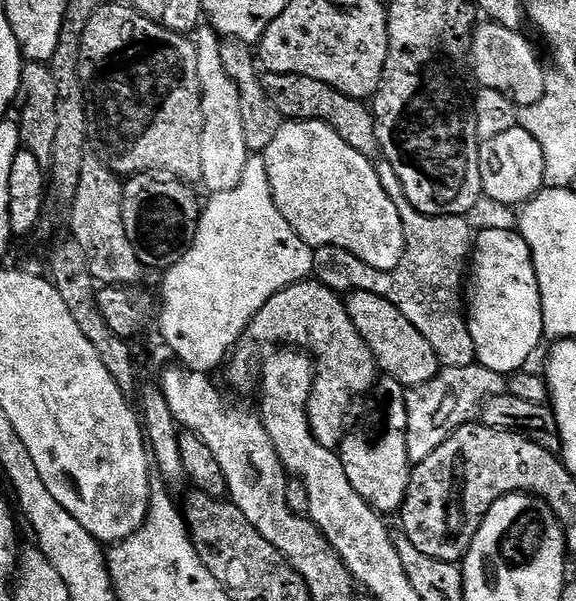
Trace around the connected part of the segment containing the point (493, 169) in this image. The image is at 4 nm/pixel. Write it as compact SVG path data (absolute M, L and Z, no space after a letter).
M519 127L481 144L480 170L484 197L487 200L497 201L500 205L523 206L545 188L546 163L542 155L542 147L538 147L538 139L534 139L530 131Z

